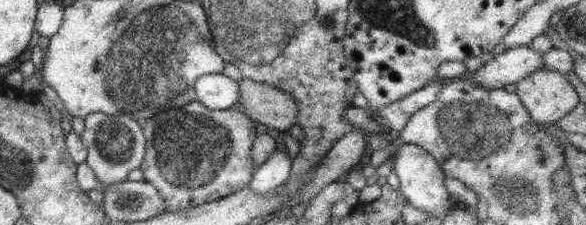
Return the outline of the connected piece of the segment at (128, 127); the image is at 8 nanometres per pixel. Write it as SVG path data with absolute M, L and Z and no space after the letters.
M89 114L84 119L85 129L80 134L88 155L85 162L93 169L100 185L115 185L128 180L131 170L140 168L146 153L144 127L125 114Z

